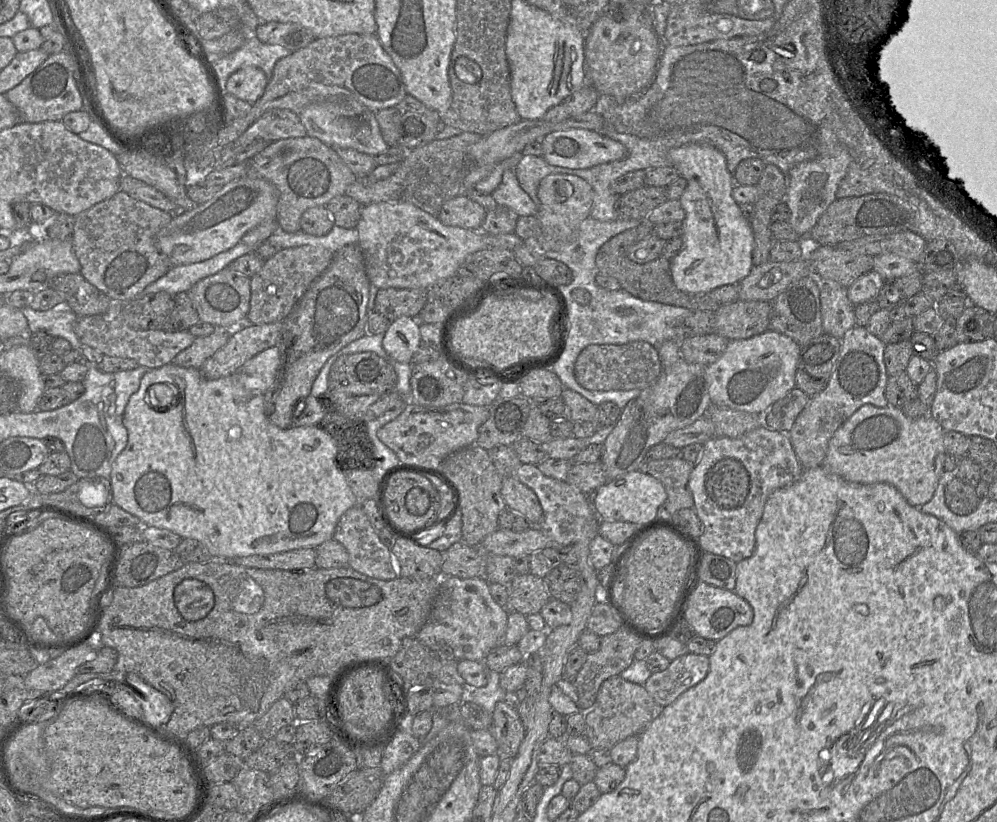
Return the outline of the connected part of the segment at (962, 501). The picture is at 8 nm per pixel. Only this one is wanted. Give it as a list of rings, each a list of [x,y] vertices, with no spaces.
[[[953,475],[945,487],[945,504],[956,515],[968,515],[978,506],[980,499],[975,487]]]

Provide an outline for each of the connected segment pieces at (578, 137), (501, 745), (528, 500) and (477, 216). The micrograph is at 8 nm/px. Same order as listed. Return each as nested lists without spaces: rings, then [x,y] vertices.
[[[581,128],[548,133],[542,139],[542,148],[542,157],[547,163],[571,169],[591,168],[599,164],[620,160],[627,154],[627,149],[621,142],[601,132]]]
[[[503,700],[496,703],[489,729],[498,745],[498,755],[514,758],[525,737],[525,727],[517,713]]]
[[[514,475],[504,478],[501,495],[507,508],[524,516],[531,525],[540,524],[543,509],[537,495]]]
[[[457,195],[441,207],[437,217],[447,226],[457,226],[471,230],[481,230],[486,209],[469,199],[467,195]]]

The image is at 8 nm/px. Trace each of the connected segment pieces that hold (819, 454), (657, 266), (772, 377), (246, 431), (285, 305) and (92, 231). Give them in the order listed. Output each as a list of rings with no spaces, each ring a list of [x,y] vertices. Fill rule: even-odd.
[[[854,326],[841,339],[841,348],[826,387],[810,398],[787,433],[794,452],[804,470],[823,465],[828,443],[836,430],[861,406],[885,407],[888,379],[884,363],[886,344],[865,326]]]
[[[644,221],[636,227],[609,239],[601,246],[595,258],[599,273],[617,279],[621,289],[644,301],[654,301],[673,306],[681,306],[688,308],[691,311],[703,310],[715,312],[720,307],[720,303],[709,293],[686,293],[675,286],[671,275],[671,261],[664,256],[661,255],[644,264],[639,264],[629,259],[626,254],[627,248],[647,238],[652,233],[653,225]]]
[[[768,329],[747,339],[730,340],[724,353],[705,367],[712,404],[759,414],[795,388],[800,345],[792,338]]]
[[[173,362],[149,369],[141,378],[138,390],[129,398],[123,414],[123,424],[128,432],[127,445],[113,462],[109,477],[113,503],[138,517],[142,526],[168,529],[182,539],[192,538],[200,541],[208,548],[214,559],[232,561],[252,555],[275,554],[299,548],[316,548],[323,542],[333,539],[341,516],[360,503],[349,487],[345,473],[336,464],[335,441],[327,432],[320,425],[297,426],[293,424],[286,429],[274,425],[267,416],[267,395],[247,390],[234,374],[210,380],[202,375],[200,369],[181,367]],[[157,383],[166,383],[174,388],[174,403],[167,408],[156,409],[150,406],[153,397],[150,395],[148,397],[148,389]]]
[[[303,245],[280,249],[265,260],[261,270],[250,277],[251,297],[246,322],[268,324],[283,321],[310,285],[328,268],[334,255],[322,246]]]
[[[121,190],[112,197],[79,213],[75,216],[71,241],[81,266],[80,274],[110,300],[126,303],[135,299],[146,286],[155,282],[174,267],[168,257],[162,254],[157,247],[157,233],[169,224],[172,217],[173,213],[152,207],[130,197]]]

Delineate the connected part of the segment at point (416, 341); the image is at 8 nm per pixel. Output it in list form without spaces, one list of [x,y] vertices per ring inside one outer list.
[[[401,316],[391,322],[384,333],[383,348],[394,360],[411,363],[414,352],[421,344],[419,321]]]

